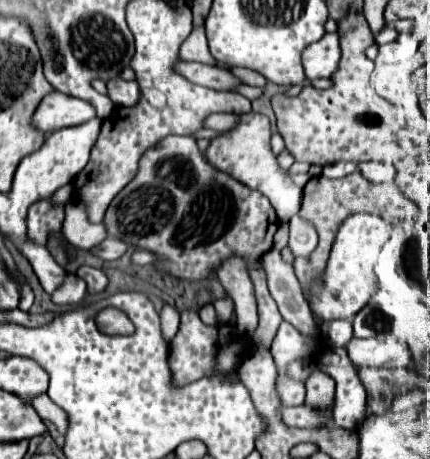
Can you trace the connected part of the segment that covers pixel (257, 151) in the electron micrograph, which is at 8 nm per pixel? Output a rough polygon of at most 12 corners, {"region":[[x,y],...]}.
{"region":[[241,114],[211,140],[209,162],[265,194],[279,220],[303,190],[279,168],[269,118]]}

